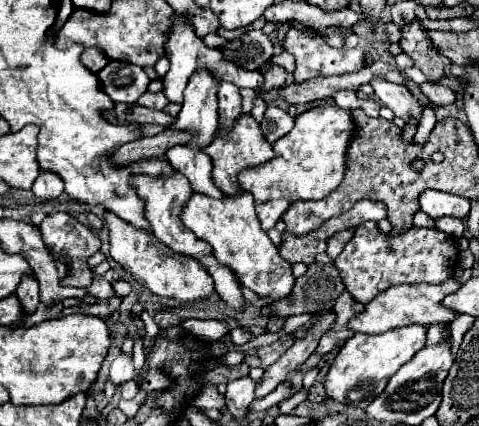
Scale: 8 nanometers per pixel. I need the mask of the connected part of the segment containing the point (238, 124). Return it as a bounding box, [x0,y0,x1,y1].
[205,113,275,195]

